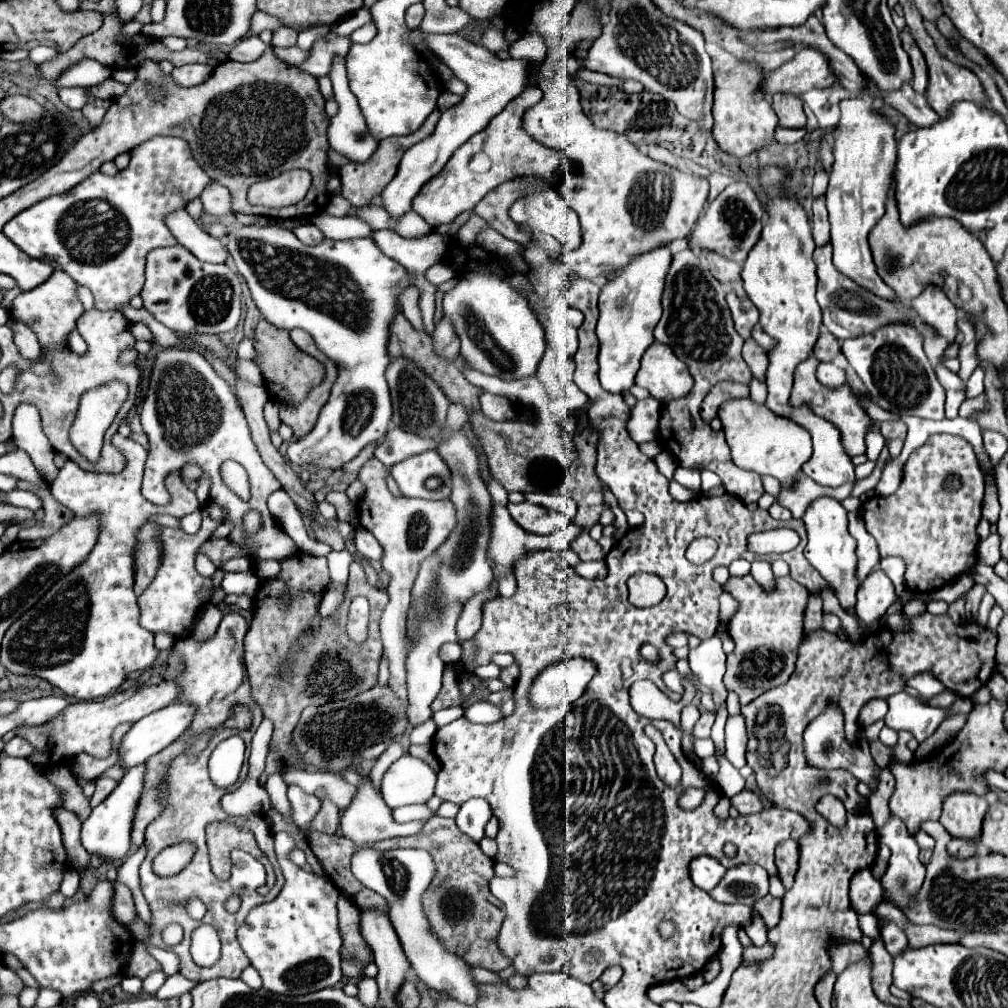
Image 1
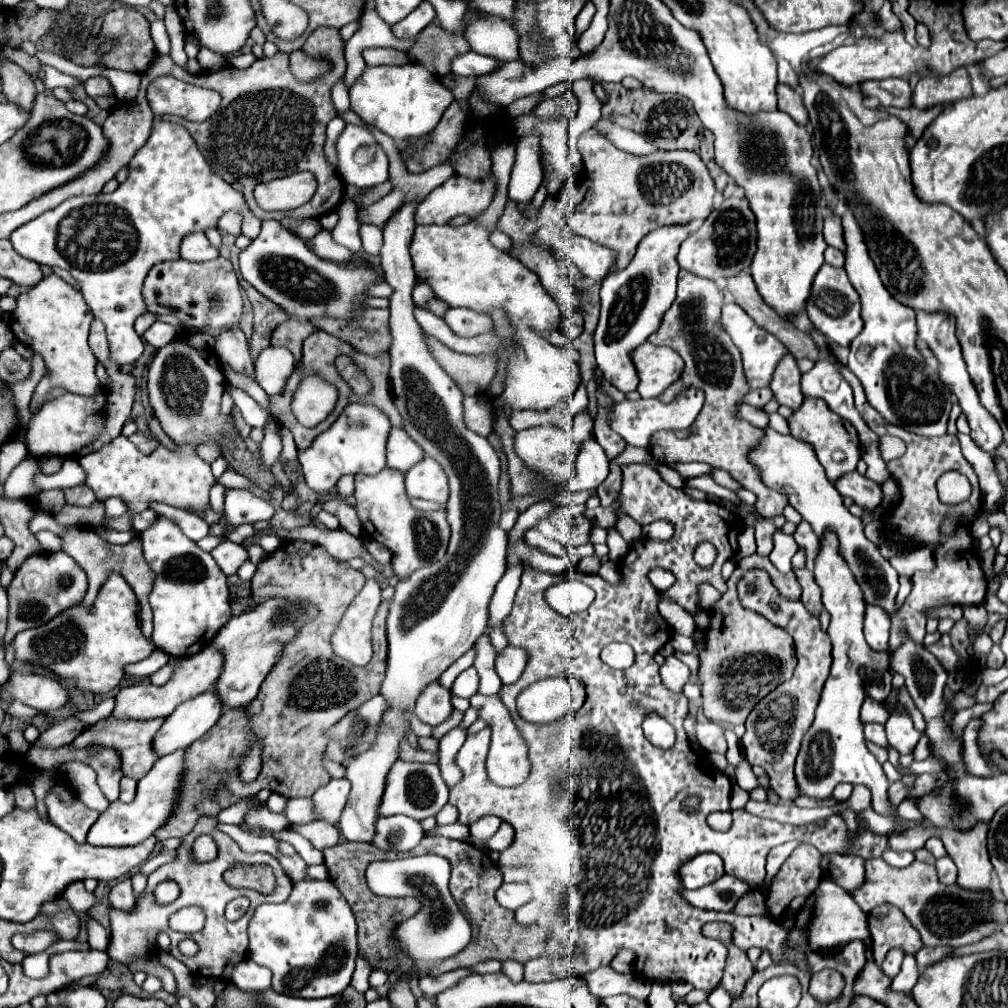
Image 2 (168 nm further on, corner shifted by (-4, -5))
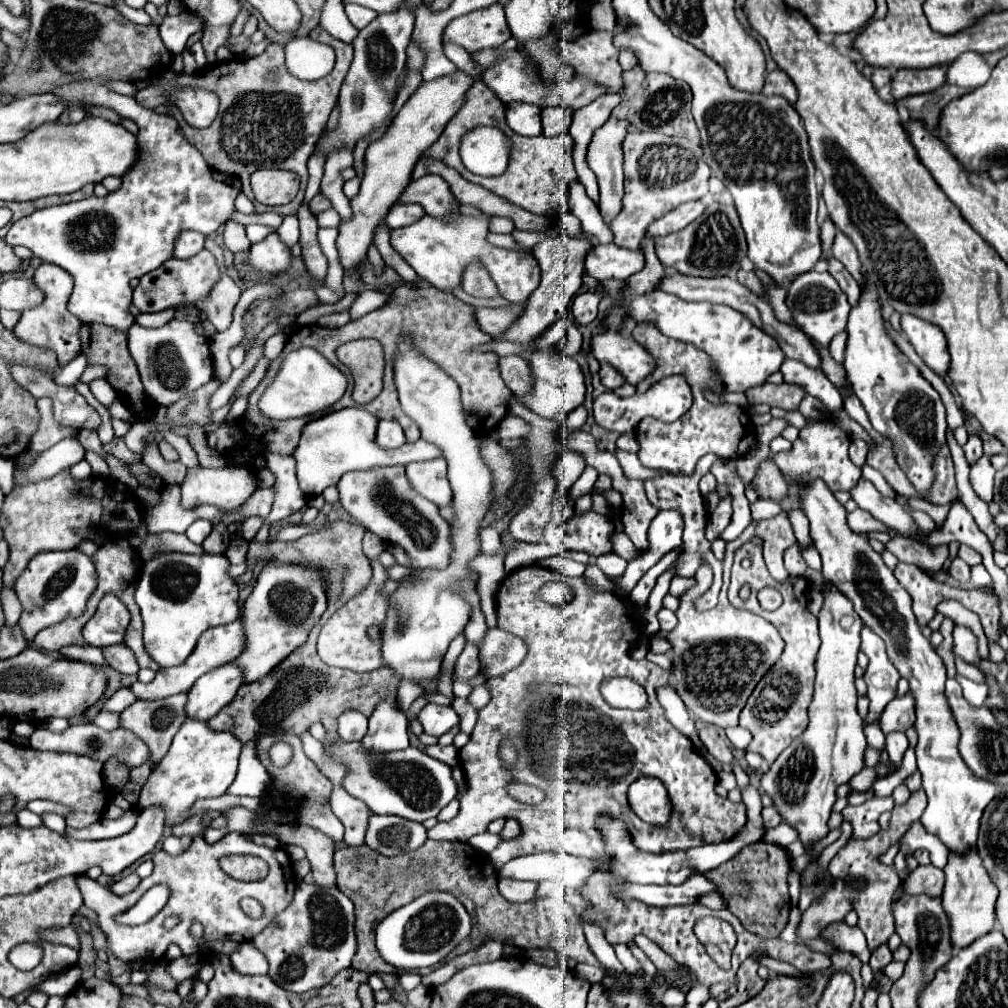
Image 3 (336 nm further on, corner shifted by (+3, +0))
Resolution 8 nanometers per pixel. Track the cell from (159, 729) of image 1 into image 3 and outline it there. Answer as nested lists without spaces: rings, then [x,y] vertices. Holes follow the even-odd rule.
[[[227,663],[225,667],[217,667],[215,671],[205,673],[187,693],[187,719],[209,721],[235,697],[241,685],[241,669],[235,663]]]

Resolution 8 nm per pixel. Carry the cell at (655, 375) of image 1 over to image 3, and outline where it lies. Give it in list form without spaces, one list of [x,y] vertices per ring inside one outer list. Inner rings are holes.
[[[603,331],[595,335],[591,341],[591,353],[597,361],[613,365],[631,385],[643,381],[657,367],[657,361],[641,343],[631,337],[623,337],[617,331]]]

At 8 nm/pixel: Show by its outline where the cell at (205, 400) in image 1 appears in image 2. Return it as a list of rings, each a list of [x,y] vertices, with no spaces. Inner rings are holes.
[[[176,340],[166,344],[164,348],[160,348],[150,364],[148,370],[148,392],[150,392],[150,406],[154,410],[154,414],[158,416],[162,430],[176,440],[178,444],[202,444],[206,440],[214,440],[214,442],[222,442],[224,434],[228,434],[232,430],[228,416],[220,414],[220,398],[224,394],[224,372],[220,366],[220,360],[216,354],[212,354],[212,350],[196,350],[190,344]]]

